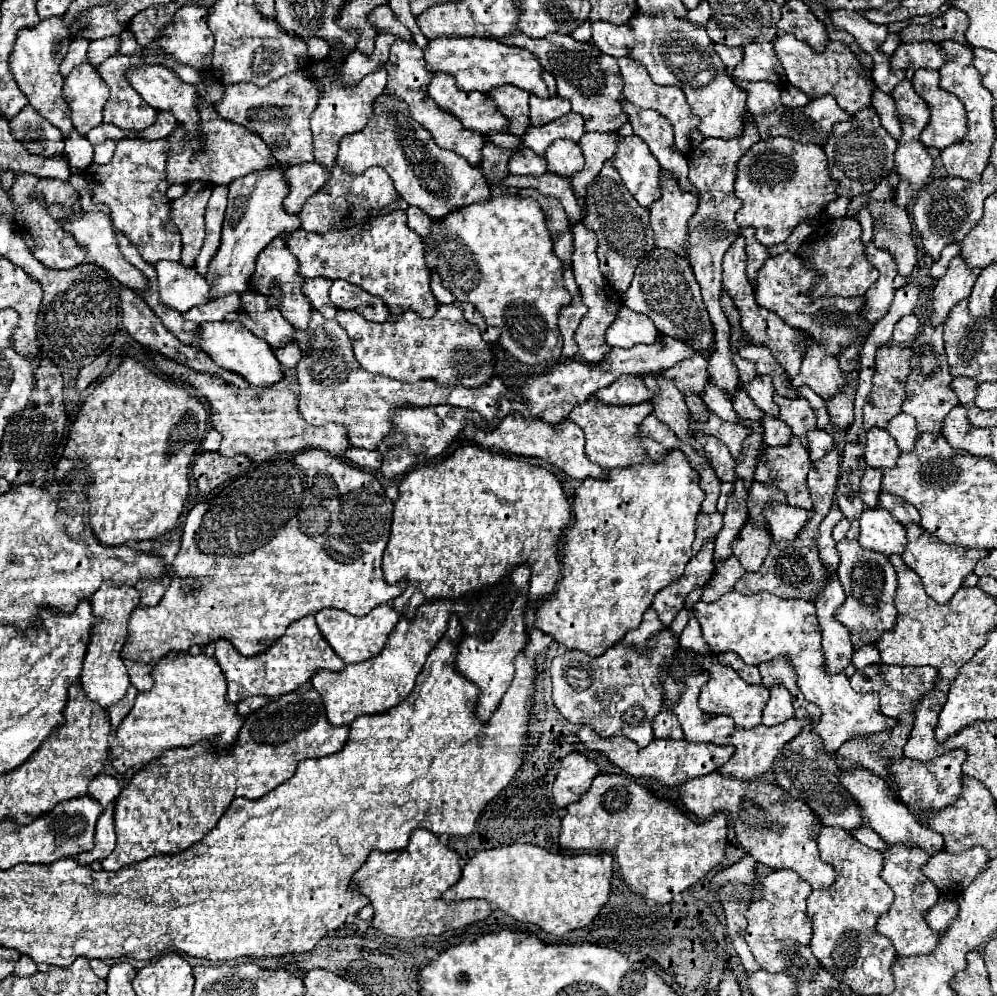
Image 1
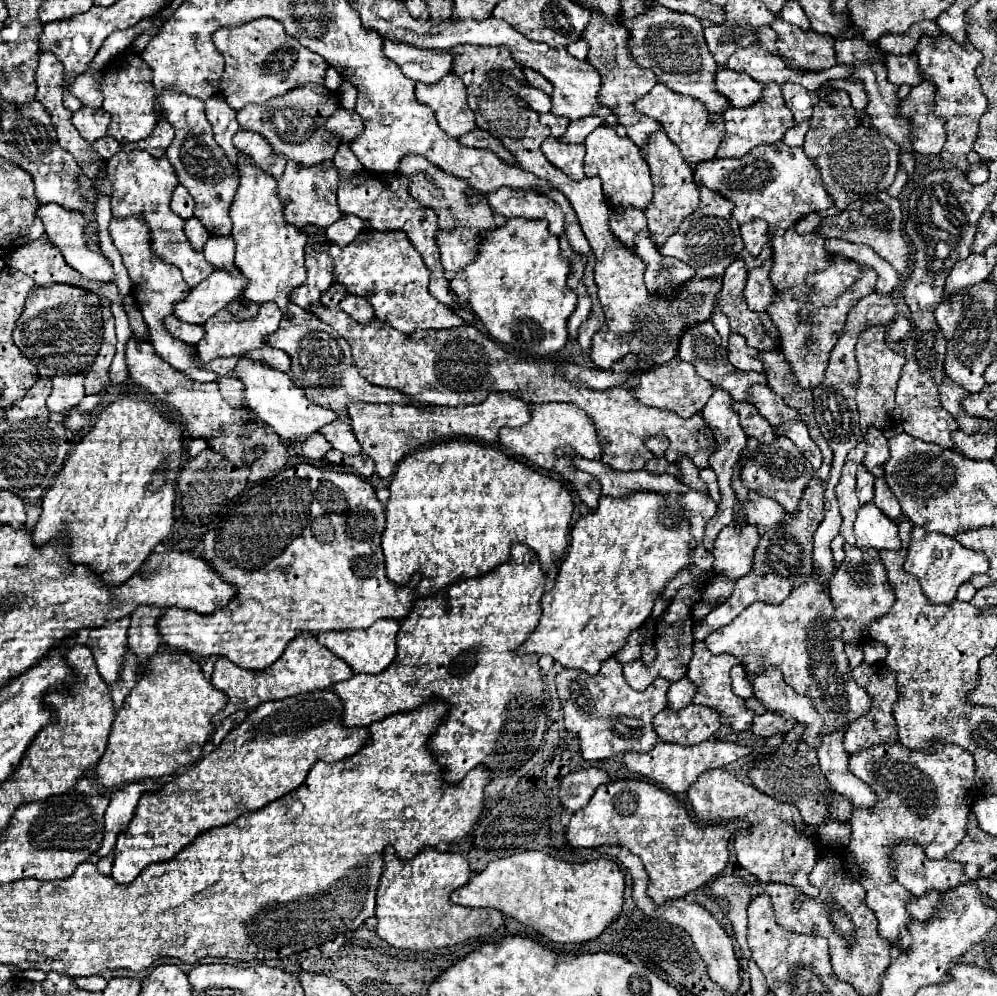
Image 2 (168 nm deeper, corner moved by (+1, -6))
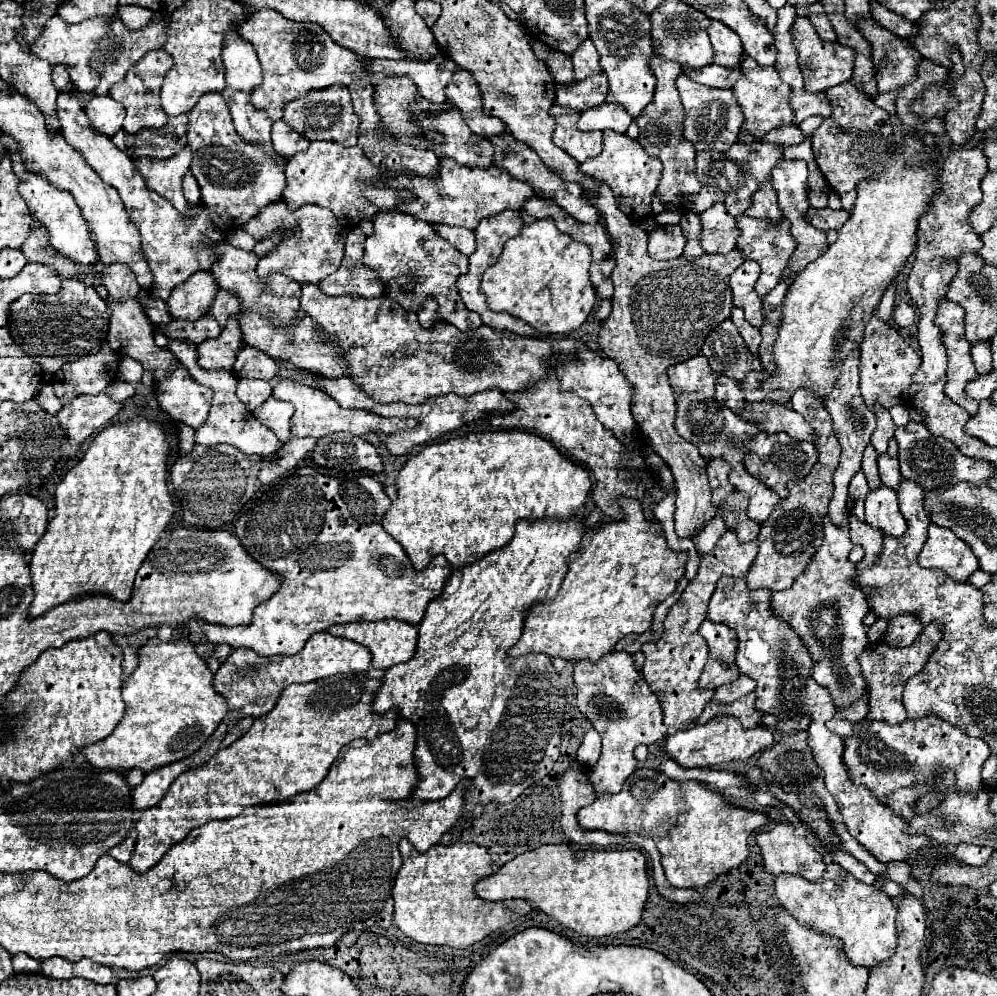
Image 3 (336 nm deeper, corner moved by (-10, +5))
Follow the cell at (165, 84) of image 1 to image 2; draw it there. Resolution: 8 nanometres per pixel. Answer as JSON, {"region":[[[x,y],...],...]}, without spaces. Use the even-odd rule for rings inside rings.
{"region":[[[175,88],[163,90],[157,96],[157,102],[161,104],[161,116],[175,128],[175,138],[165,154],[171,160],[179,182],[189,190],[195,200],[195,216],[203,222],[210,235],[229,236],[229,206],[233,202],[233,192],[237,192],[239,176],[237,172],[233,172],[233,164],[225,160],[225,154],[213,140],[213,132],[205,118],[203,102],[193,96],[185,96],[185,92]]]}

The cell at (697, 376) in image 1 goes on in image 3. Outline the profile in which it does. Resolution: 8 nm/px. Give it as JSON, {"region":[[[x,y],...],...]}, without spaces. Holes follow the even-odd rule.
{"region":[[[696,355],[684,363],[672,365],[668,369],[668,379],[674,393],[702,391],[706,395],[714,395],[716,373],[710,369],[708,359],[702,355]]]}

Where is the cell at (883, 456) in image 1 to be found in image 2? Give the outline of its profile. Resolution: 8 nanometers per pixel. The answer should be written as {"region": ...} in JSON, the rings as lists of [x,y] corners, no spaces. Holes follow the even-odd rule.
{"region":[[[869,428],[869,432],[865,434],[865,442],[867,442],[867,454],[863,458],[863,466],[867,470],[883,466],[889,460],[889,444],[883,432],[877,428]]]}

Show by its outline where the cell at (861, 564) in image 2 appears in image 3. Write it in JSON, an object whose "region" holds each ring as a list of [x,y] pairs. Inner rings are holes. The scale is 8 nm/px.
{"region":[[[850,515],[850,539],[854,545],[860,545],[866,551],[862,563],[856,565],[858,573],[878,559],[878,553],[882,549],[882,537],[884,535],[878,529],[872,529],[866,521],[858,519],[856,515]]]}

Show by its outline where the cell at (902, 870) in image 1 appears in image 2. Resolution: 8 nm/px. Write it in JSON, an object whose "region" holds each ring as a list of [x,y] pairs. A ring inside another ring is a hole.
{"region":[[[903,744],[875,746],[875,748],[859,752],[857,756],[851,756],[849,770],[877,792],[881,800],[881,808],[877,808],[877,812],[855,812],[851,816],[853,836],[847,846],[847,864],[849,864],[851,874],[863,884],[867,892],[867,904],[877,916],[877,922],[879,922],[877,930],[881,938],[885,938],[899,952],[905,952],[907,946],[903,946],[903,932],[907,932],[907,926],[911,920],[905,906],[913,902],[915,896],[909,894],[905,886],[901,886],[895,880],[895,868],[893,868],[895,844],[911,840],[923,848],[927,858],[945,858],[947,852],[955,850],[955,846],[967,834],[967,812],[977,794],[975,782],[973,782],[973,772],[975,772],[973,756],[967,750],[959,746],[951,746],[951,744],[949,746],[937,744],[933,754],[923,752],[923,750],[909,750]]]}

